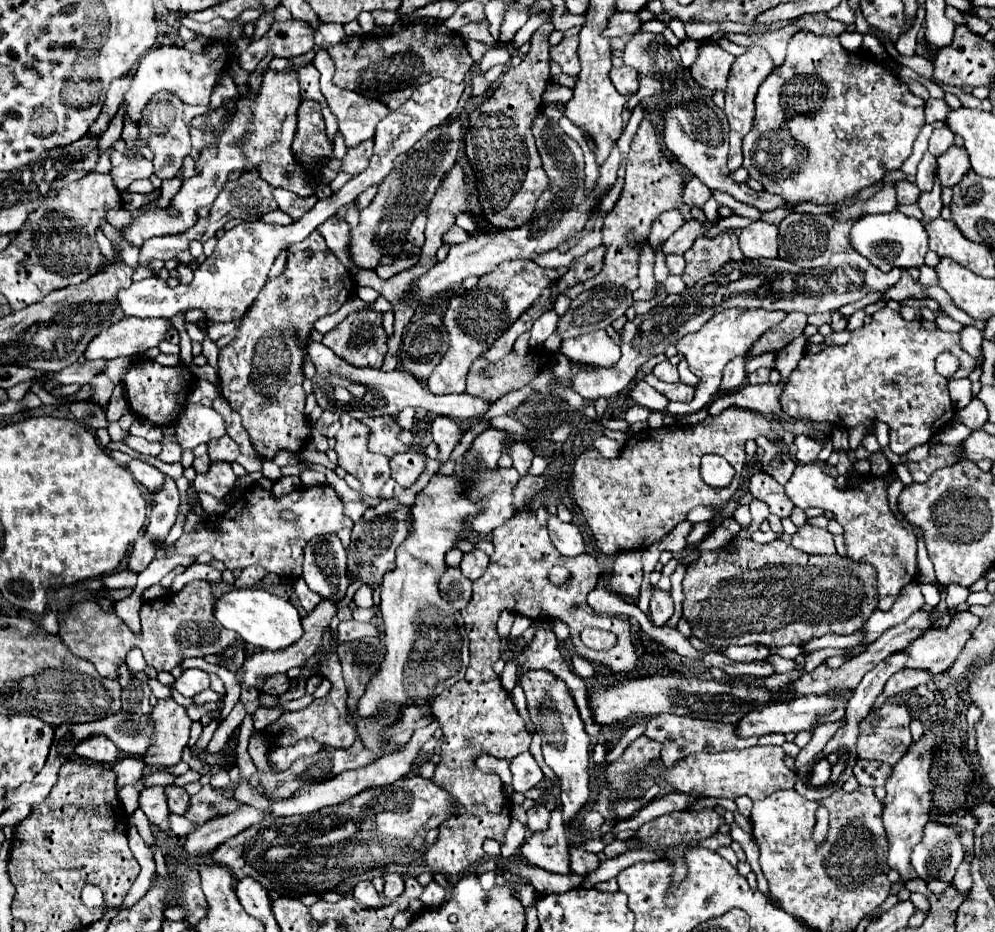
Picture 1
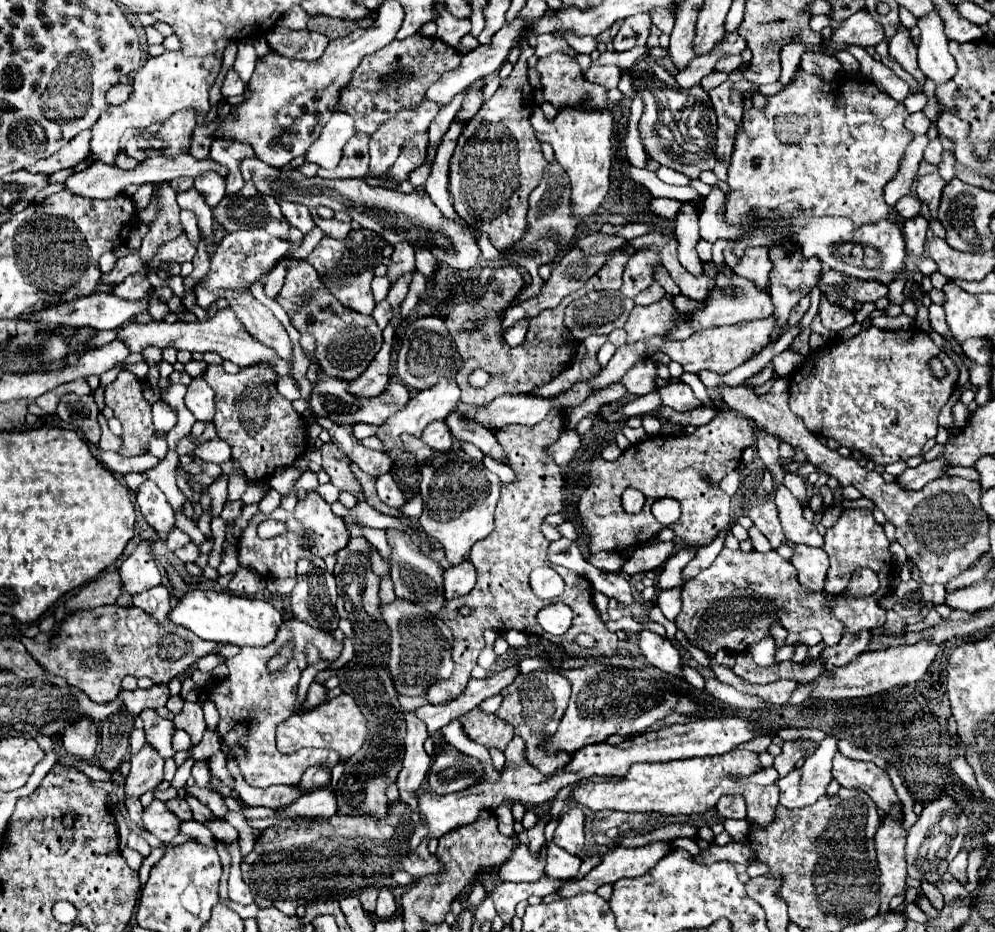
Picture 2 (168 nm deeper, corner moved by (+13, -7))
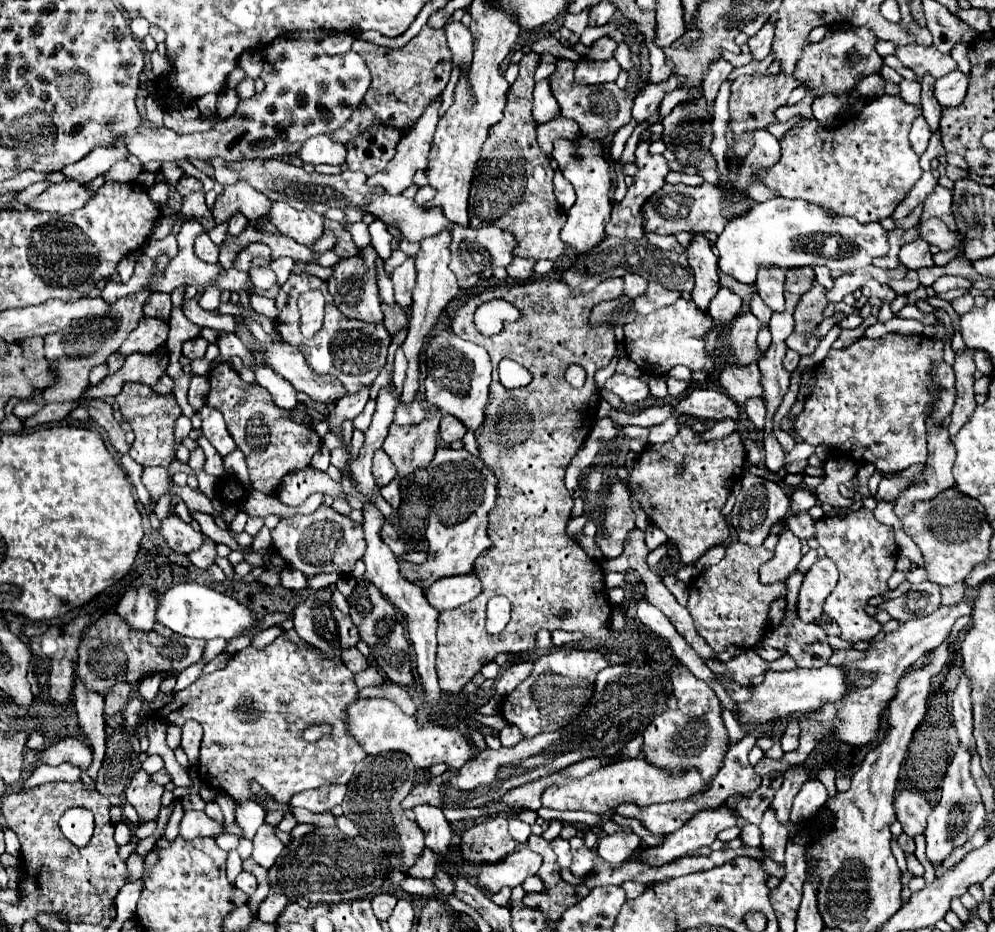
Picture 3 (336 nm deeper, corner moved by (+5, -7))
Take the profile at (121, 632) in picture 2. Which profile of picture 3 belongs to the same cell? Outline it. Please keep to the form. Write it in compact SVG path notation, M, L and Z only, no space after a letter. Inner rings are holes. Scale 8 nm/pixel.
M106 612L94 624L90 624L88 632L82 638L82 644L78 648L76 678L80 678L88 690L106 696L116 686L116 682L138 684L142 678L154 674L174 676L180 670L198 662L204 654L204 648L206 642L186 638L180 634L164 638L154 630L132 630L132 626L124 618L120 618L120 614Z

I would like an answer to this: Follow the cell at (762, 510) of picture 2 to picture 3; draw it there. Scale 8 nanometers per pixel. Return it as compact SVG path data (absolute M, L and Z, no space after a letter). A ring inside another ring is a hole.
M782 526L782 532L778 534L774 558L760 568L760 580L766 584L788 580L788 576L796 570L800 560L802 560L800 540L790 532L790 528Z

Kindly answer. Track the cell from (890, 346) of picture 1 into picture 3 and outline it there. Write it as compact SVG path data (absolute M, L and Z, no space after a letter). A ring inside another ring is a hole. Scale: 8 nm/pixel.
M884 334L882 338L878 340L870 340L870 338L860 338L856 340L854 344L842 348L842 350L830 350L828 356L822 360L822 364L818 364L814 368L814 386L812 386L812 392L810 396L806 398L804 402L804 410L802 414L796 418L796 430L800 434L800 438L808 444L824 444L830 448L832 454L842 454L842 456L848 456L848 458L854 458L856 462L872 462L878 470L882 472L902 472L906 470L908 466L912 464L918 464L918 462L926 462L926 456L928 456L928 448L926 448L926 438L928 438L928 420L934 420L936 426L942 424L942 420L946 416L950 416L952 408L954 408L954 402L956 402L956 378L954 378L954 370L952 366L948 366L944 360L942 360L942 348L944 348L944 342L938 340L938 338L928 338L924 334L910 334L910 336L904 336L904 334ZM930 386L936 386L938 388L938 398L934 398L930 394Z

